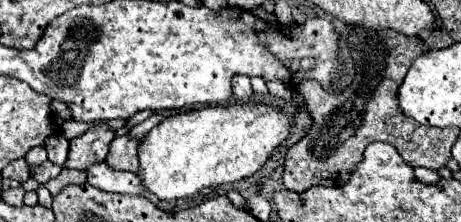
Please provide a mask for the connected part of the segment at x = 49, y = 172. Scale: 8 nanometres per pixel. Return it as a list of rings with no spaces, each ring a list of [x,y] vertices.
[[[46,161],[44,165],[40,165],[40,167],[34,169],[34,179],[36,179],[38,183],[46,183],[48,179],[56,177],[58,173],[60,173],[60,167],[58,167],[56,163],[52,163],[52,161]]]

